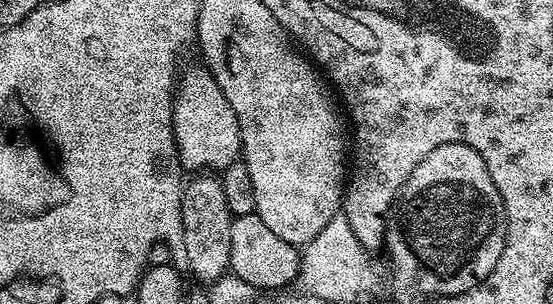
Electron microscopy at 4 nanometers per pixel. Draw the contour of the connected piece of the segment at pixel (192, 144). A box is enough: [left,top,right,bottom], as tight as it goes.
[172,64,241,172]

